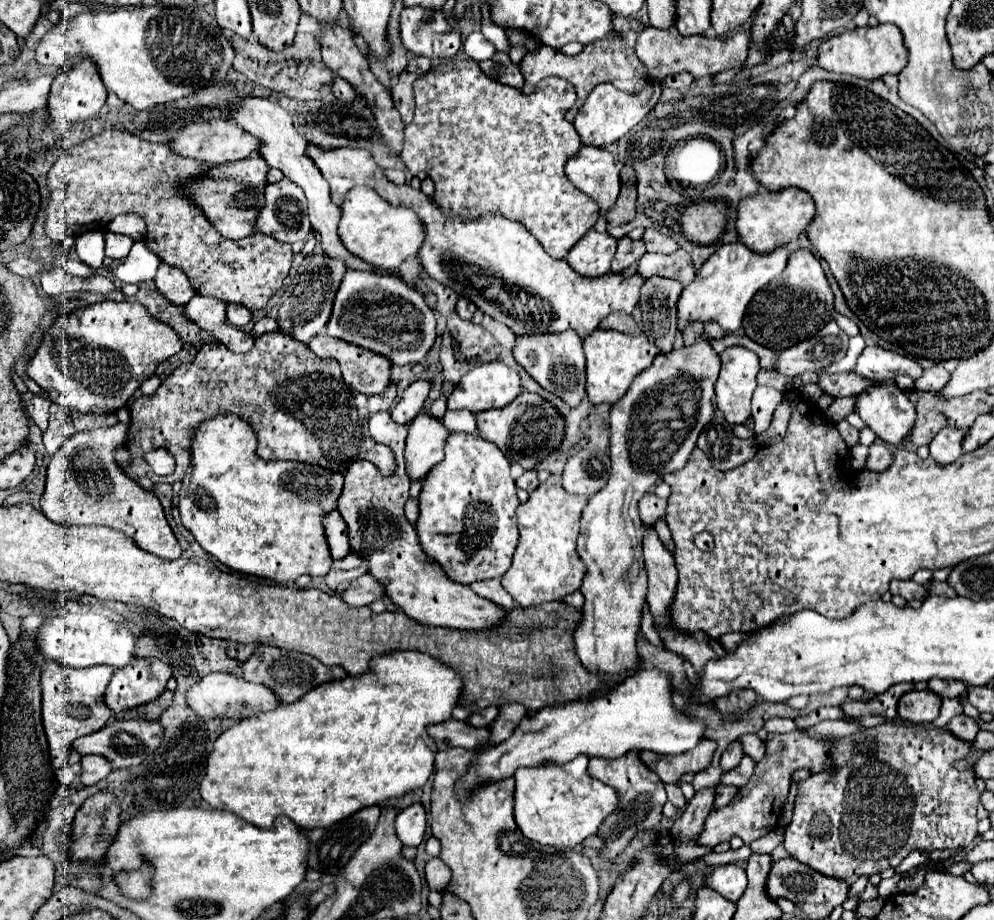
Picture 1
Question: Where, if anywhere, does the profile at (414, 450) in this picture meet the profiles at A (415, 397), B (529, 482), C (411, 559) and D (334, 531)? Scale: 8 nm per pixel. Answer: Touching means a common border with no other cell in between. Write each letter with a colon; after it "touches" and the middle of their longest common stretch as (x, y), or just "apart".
A: touches (414, 419)
B: apart
C: touches (404, 456)
D: apart

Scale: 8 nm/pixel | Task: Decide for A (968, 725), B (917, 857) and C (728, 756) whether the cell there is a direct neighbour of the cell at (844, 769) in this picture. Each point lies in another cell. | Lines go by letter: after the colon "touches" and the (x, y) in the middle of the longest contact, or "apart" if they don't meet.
A: touches (955, 736)
B: touches (909, 853)
C: apart

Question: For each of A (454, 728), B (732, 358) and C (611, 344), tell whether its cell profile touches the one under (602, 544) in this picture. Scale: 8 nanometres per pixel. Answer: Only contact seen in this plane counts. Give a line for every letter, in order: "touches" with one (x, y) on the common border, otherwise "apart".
A: apart
B: touches (717, 374)
C: touches (635, 377)

